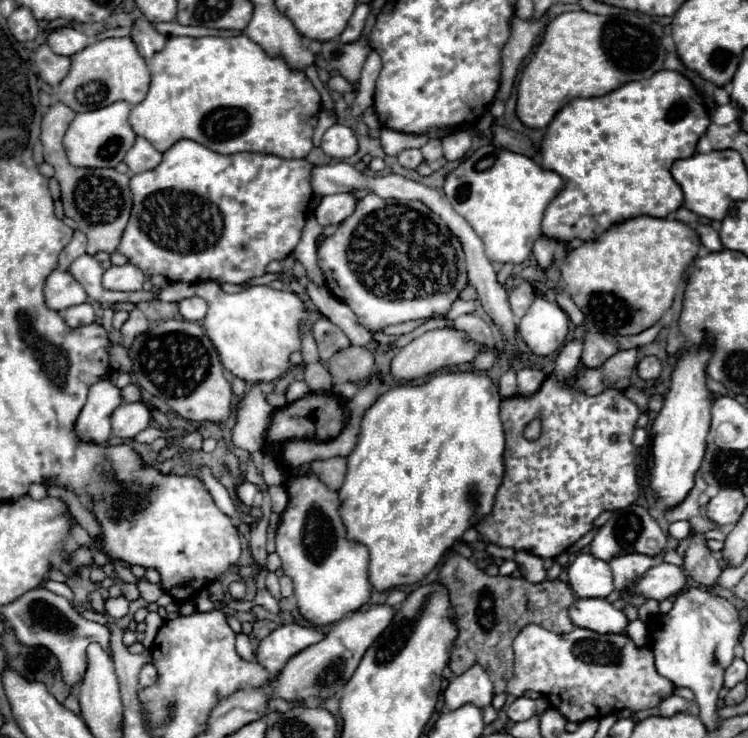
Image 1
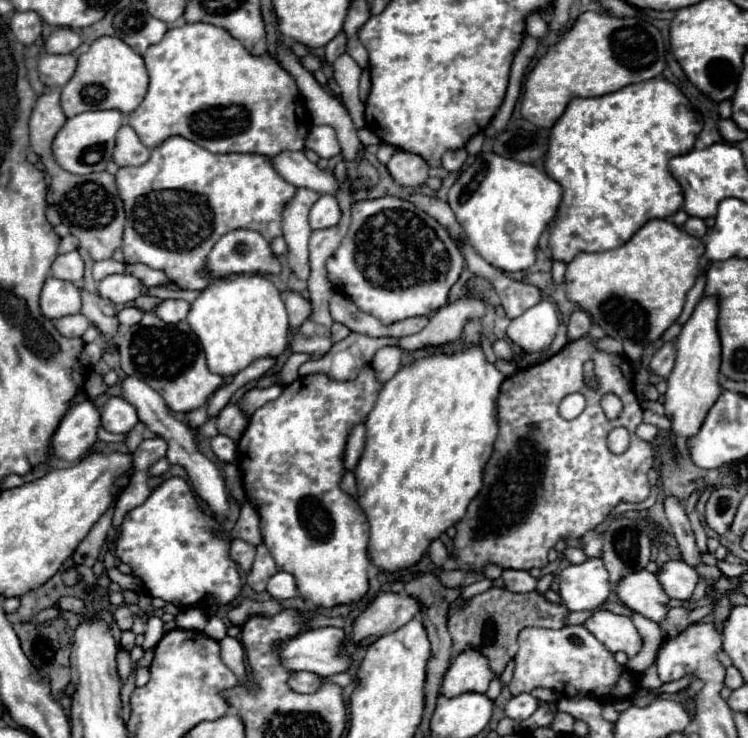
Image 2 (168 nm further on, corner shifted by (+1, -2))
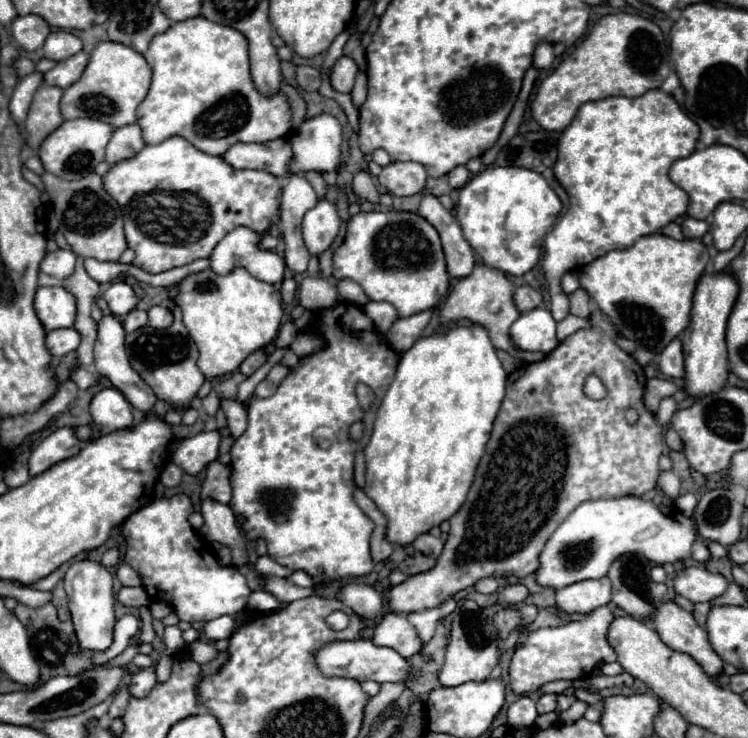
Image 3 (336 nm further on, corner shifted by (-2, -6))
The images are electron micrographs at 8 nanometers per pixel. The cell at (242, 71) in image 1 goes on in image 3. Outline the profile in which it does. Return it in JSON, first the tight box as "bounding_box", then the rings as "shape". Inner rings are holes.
{"bounding_box":[138,16,292,156],"shape":[[[202,16],[176,22],[164,34],[150,42],[144,54],[152,68],[152,86],[144,102],[138,106],[138,126],[142,128],[142,138],[146,144],[160,144],[170,136],[182,136],[192,142],[198,150],[214,156],[226,154],[226,150],[238,142],[272,142],[278,138],[288,138],[292,128],[292,106],[284,92],[272,96],[262,96],[250,76],[248,68],[248,42],[230,26],[220,26]]]}

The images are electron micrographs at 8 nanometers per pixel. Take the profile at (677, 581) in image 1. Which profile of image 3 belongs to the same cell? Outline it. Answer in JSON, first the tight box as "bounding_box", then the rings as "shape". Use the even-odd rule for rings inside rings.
{"bounding_box":[674,566,728,602],"shape":[[[690,566],[678,570],[674,574],[674,590],[676,594],[692,600],[692,602],[710,602],[716,596],[726,592],[728,580],[720,574],[712,574],[706,568]]]}

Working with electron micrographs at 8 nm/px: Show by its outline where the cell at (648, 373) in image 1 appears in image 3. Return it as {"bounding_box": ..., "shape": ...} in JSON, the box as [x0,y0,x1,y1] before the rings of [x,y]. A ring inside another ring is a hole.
{"bounding_box":[658,338,684,378],"shape":[[[674,338],[660,354],[658,370],[668,378],[682,378],[684,376],[684,356],[682,356],[682,342]]]}

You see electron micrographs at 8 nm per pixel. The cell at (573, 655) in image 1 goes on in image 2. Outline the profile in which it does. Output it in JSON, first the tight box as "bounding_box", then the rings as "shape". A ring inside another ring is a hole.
{"bounding_box":[509,626,637,702],"shape":[[[563,626],[561,630],[525,628],[519,634],[519,652],[509,690],[517,696],[541,686],[555,690],[563,698],[593,696],[613,702],[631,698],[637,688],[635,682],[635,676],[625,666],[619,666],[615,656],[585,626]]]}

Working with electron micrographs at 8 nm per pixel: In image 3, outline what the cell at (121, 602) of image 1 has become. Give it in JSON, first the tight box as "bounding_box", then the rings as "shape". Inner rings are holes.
{"bounding_box":[92,614,140,664],"shape":[[[132,614],[122,616],[122,618],[116,622],[116,626],[114,626],[114,642],[112,642],[112,646],[110,646],[104,654],[92,656],[92,662],[96,662],[96,664],[98,664],[98,662],[106,662],[106,660],[110,660],[110,658],[122,654],[122,652],[128,648],[130,638],[138,632],[138,628],[140,628],[140,624],[138,624],[138,618],[136,618],[136,616],[132,616]]]}

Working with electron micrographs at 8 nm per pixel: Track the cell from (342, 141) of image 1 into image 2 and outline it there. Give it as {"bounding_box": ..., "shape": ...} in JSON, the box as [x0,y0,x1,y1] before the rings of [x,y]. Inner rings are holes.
{"bounding_box":[305,126,341,158],"shape":[[[311,126],[305,138],[305,150],[313,150],[319,158],[333,158],[341,154],[341,146],[331,126]]]}

